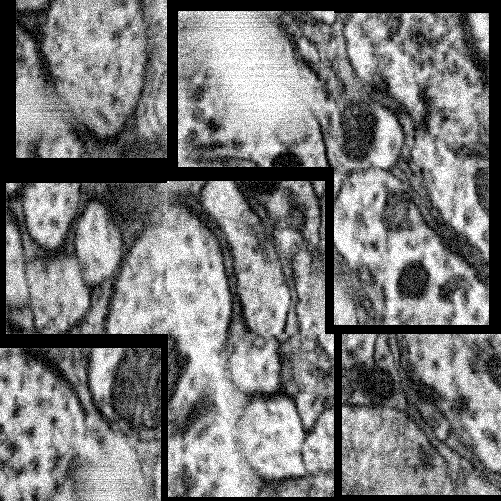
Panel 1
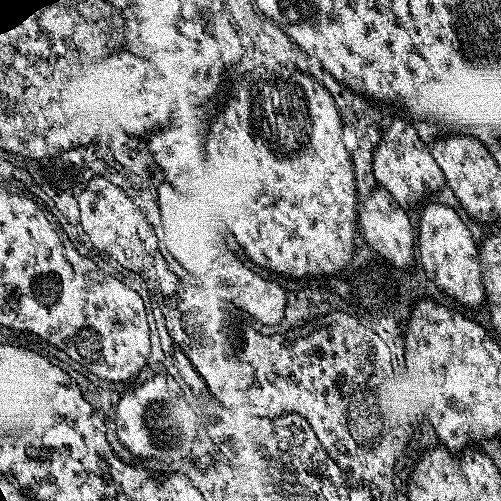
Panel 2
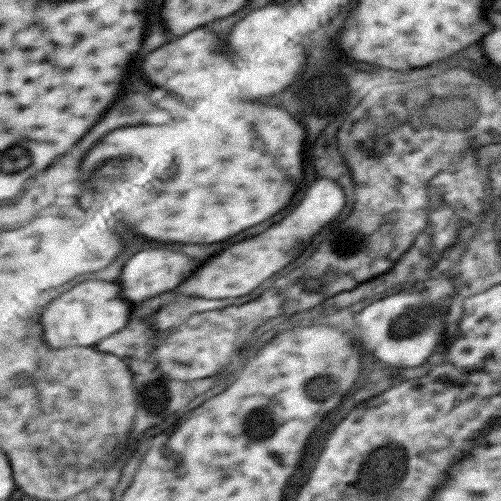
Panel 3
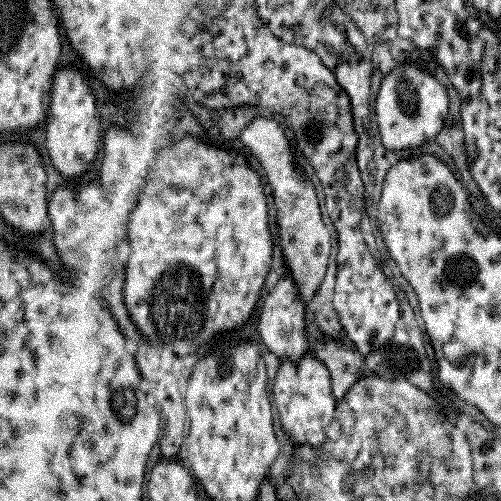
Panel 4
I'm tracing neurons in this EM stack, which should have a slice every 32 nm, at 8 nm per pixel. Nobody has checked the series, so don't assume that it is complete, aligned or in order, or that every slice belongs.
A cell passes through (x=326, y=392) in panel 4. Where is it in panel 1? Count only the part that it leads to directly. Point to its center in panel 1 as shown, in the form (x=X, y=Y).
(x=274, y=433)

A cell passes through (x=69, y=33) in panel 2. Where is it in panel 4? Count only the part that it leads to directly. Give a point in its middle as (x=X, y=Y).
(x=392, y=455)

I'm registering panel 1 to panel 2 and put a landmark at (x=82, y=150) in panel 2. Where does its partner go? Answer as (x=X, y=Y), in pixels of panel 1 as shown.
(x=349, y=400)

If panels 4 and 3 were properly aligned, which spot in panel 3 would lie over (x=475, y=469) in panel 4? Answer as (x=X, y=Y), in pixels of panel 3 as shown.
(x=69, y=499)

